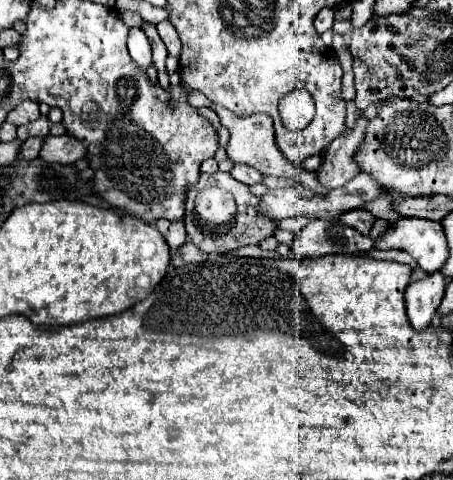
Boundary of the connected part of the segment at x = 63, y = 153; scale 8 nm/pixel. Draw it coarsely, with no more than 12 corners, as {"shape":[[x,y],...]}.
{"shape":[[49,135],[41,157],[65,165],[83,159],[87,147],[71,135]]}

